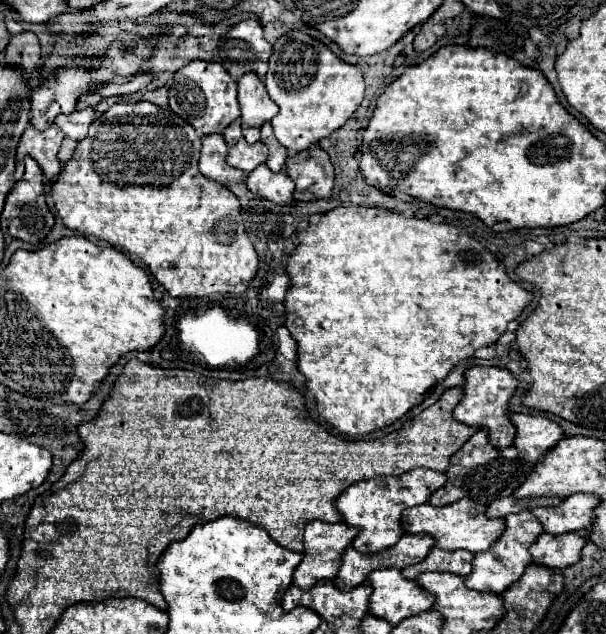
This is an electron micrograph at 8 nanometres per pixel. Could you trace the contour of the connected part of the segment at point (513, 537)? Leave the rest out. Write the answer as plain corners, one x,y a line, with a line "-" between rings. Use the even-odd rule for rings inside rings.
525,510
525,512
513,514
513,516
505,516
505,524
507,524
507,528
505,528
501,540
495,542
495,548
477,554
477,560
473,560
473,572
465,578
473,590
501,594
509,588
509,584
517,582
519,576
525,572
525,568
533,562
529,548
543,534
541,522
529,510

